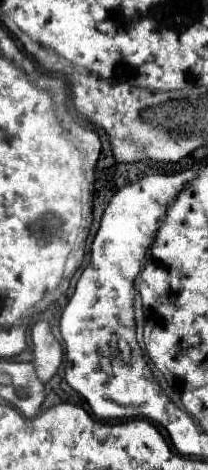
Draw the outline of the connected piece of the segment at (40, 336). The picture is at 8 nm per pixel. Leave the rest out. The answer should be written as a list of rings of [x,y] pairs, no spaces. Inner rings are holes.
[[[40,320],[32,328],[32,344],[34,344],[34,364],[36,364],[36,374],[42,382],[48,382],[60,362],[62,362],[62,346],[54,338],[50,324],[46,320]]]

